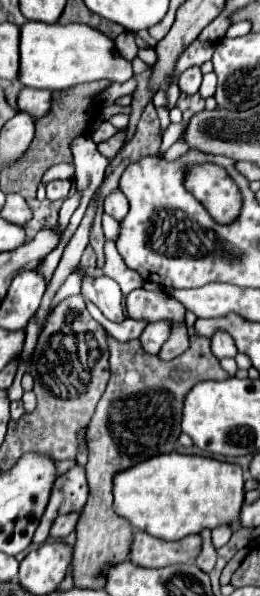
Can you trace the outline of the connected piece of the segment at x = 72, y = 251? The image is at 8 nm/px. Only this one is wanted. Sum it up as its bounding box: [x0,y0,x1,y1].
[38,204,96,324]

